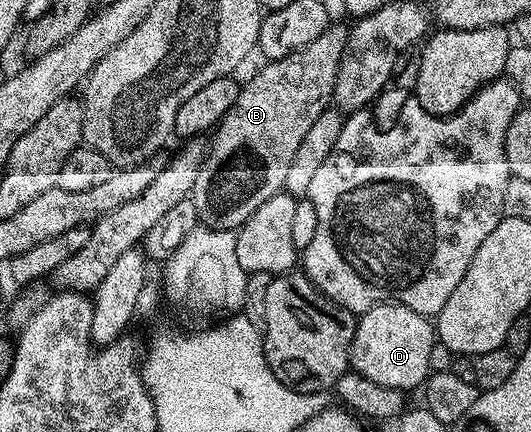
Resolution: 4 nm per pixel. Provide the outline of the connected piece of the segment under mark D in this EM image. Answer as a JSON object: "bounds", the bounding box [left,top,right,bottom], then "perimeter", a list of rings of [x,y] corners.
{"bounds":[350,301,437,393],"perimeter":[[[384,301],[370,307],[356,318],[351,342],[350,370],[377,381],[377,385],[389,385],[404,393],[422,388],[431,366],[429,353],[437,342],[437,332],[428,316],[417,313],[400,303]]]}

